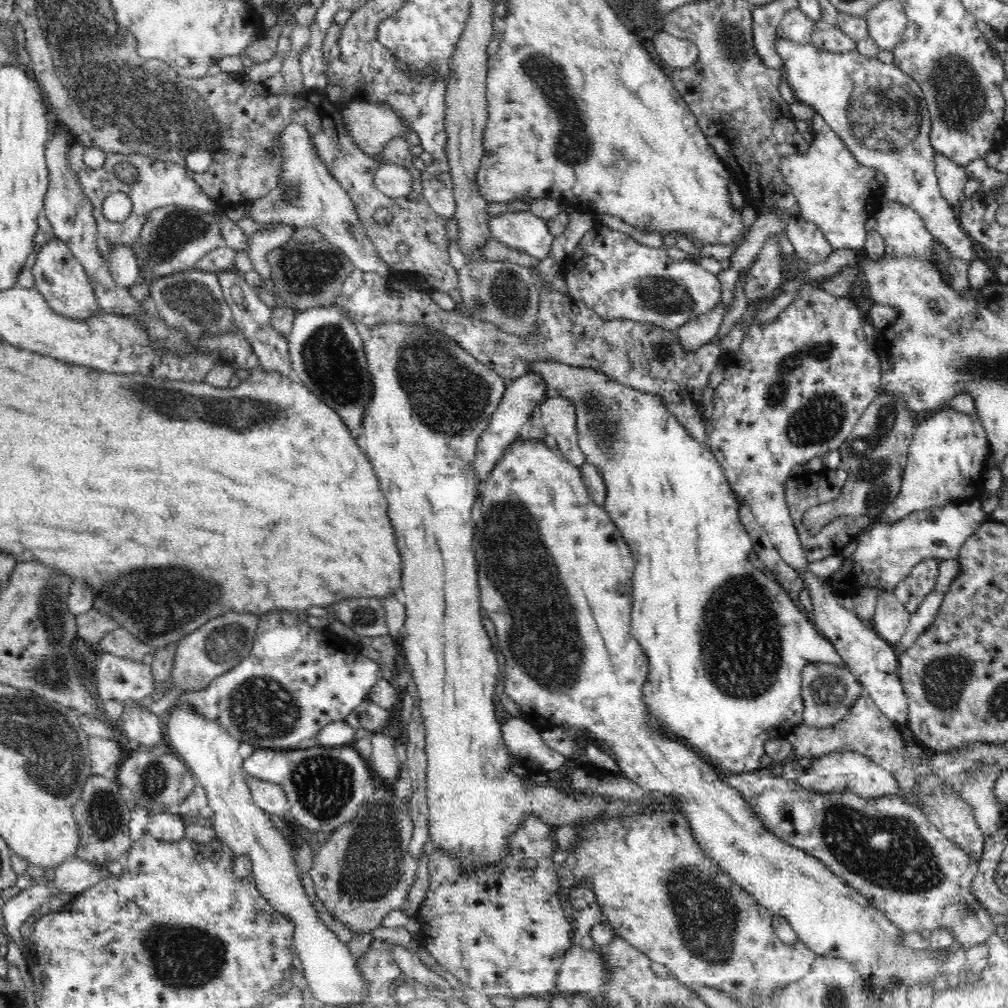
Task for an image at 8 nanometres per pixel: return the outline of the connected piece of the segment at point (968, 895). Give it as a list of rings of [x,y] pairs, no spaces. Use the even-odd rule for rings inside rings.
[[[770,768],[732,774],[724,780],[742,793],[744,800],[749,802],[754,814],[768,831],[780,840],[820,859],[836,877],[868,899],[873,907],[881,910],[901,932],[932,932],[938,928],[947,928],[954,935],[955,942],[964,950],[986,944],[994,934],[997,924],[994,923],[991,912],[972,893],[972,882],[980,866],[978,859],[966,853],[954,841],[944,838],[922,810],[906,803],[900,795],[868,799],[854,791],[817,793],[804,789],[796,779],[786,780],[774,775]]]

